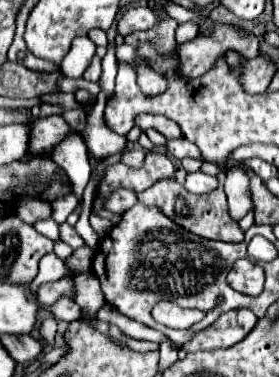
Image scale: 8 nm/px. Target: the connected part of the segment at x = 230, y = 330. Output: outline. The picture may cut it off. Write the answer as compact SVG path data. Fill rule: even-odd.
M246 308L224 312L212 326L196 332L188 340L188 344L184 344L182 348L186 352L230 348L234 346L234 342L242 342L250 334L250 330L256 326L256 322L258 322L256 314L252 314Z

